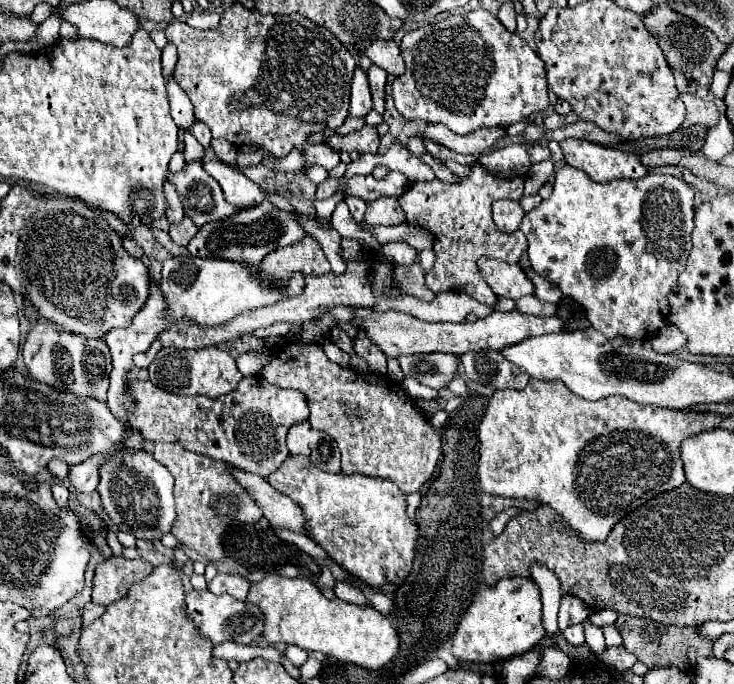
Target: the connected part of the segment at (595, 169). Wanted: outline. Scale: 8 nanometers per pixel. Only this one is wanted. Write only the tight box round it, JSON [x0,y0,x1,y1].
[561,138,647,182]

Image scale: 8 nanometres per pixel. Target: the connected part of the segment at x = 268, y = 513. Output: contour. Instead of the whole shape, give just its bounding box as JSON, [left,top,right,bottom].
[233,468,305,534]

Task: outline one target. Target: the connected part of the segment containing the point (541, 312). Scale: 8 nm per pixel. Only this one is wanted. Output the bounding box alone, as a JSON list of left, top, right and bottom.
[515,296,557,316]

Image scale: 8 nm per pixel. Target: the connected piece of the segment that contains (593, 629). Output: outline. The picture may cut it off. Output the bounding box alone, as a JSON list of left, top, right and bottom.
[585,624,605,654]

